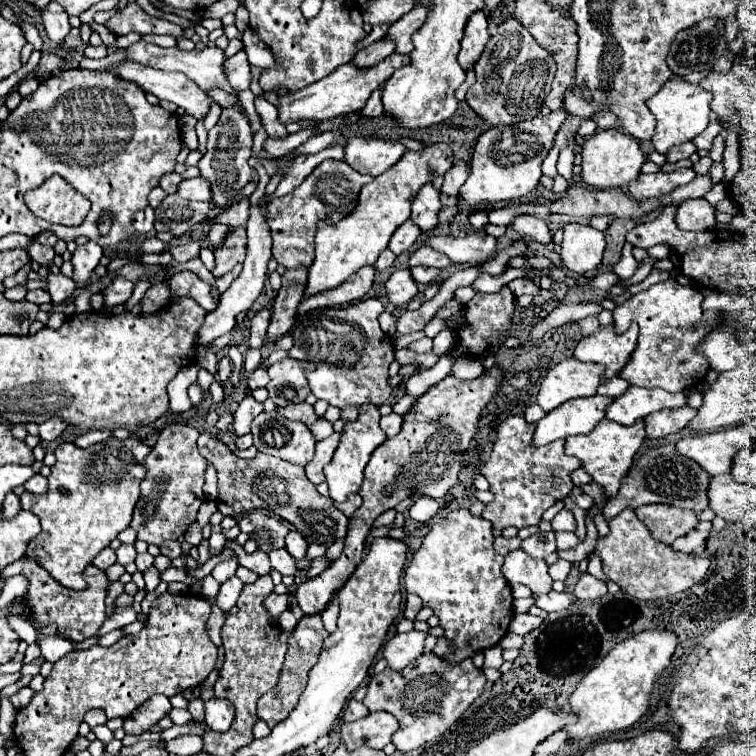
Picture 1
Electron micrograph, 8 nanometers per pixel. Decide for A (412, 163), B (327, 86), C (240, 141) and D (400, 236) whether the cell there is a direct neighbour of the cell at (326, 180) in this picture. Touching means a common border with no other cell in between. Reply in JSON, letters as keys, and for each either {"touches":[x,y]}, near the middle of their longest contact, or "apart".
{"A":{"touches":[335,222]},"B":"apart","C":"apart","D":"apart"}

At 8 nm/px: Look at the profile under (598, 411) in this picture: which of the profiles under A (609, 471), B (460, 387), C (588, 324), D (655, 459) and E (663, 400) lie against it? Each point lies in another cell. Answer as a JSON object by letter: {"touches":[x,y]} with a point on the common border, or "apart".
{"A":{"touches":[587,432]},"B":"apart","C":"apart","D":"apart","E":{"touches":[607,406]}}

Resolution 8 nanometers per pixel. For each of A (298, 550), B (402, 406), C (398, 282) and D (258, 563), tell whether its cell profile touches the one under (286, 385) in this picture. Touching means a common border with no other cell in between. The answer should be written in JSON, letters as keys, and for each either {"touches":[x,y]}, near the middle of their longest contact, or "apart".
{"A":"apart","B":"apart","C":"apart","D":"apart"}

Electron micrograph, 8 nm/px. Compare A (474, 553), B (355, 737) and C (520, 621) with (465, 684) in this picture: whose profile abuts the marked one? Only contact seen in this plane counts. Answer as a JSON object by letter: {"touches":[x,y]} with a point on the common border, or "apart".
{"A":{"touches":[454,663]},"B":{"touches":[394,716]},"C":"apart"}

